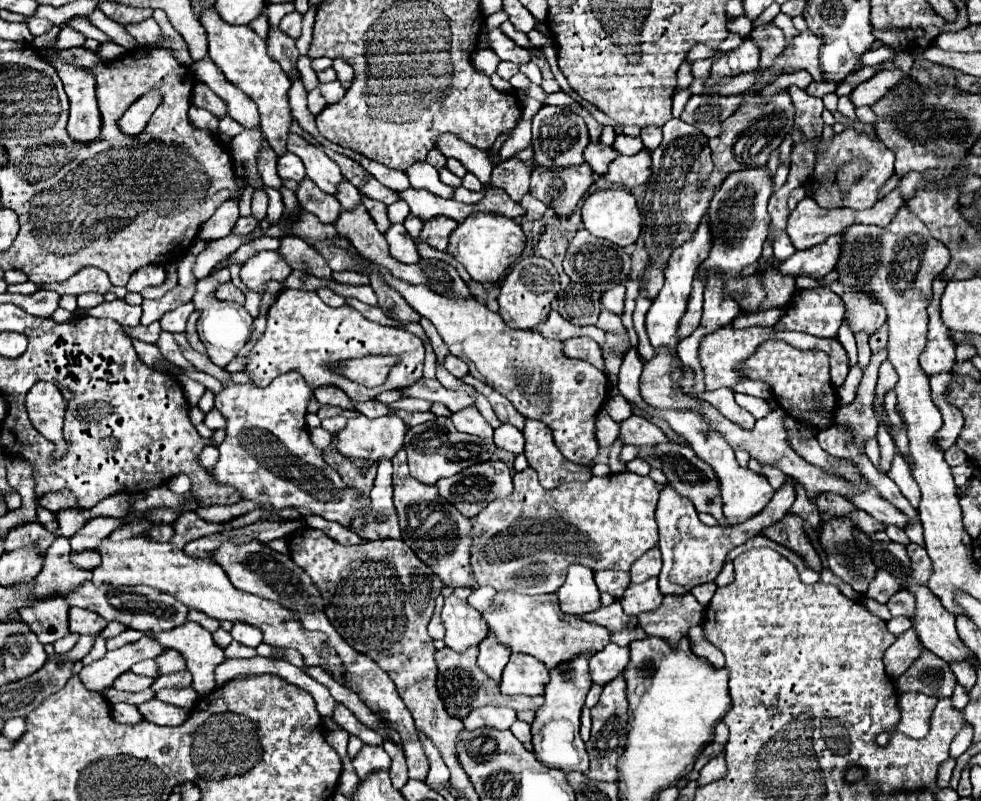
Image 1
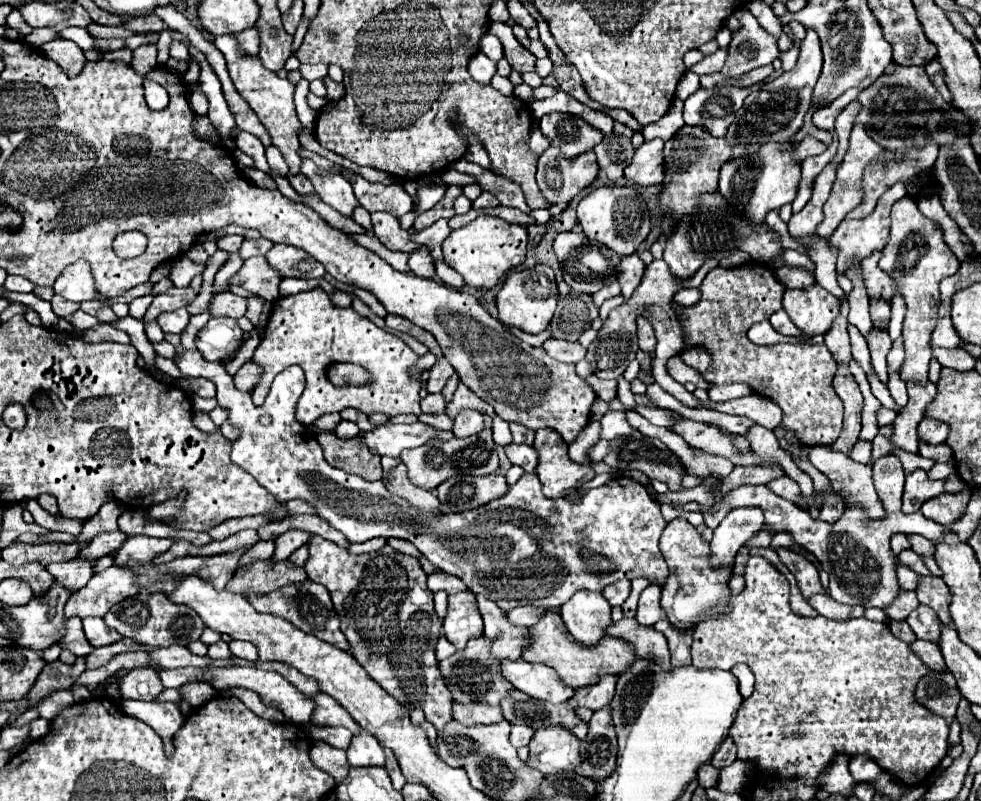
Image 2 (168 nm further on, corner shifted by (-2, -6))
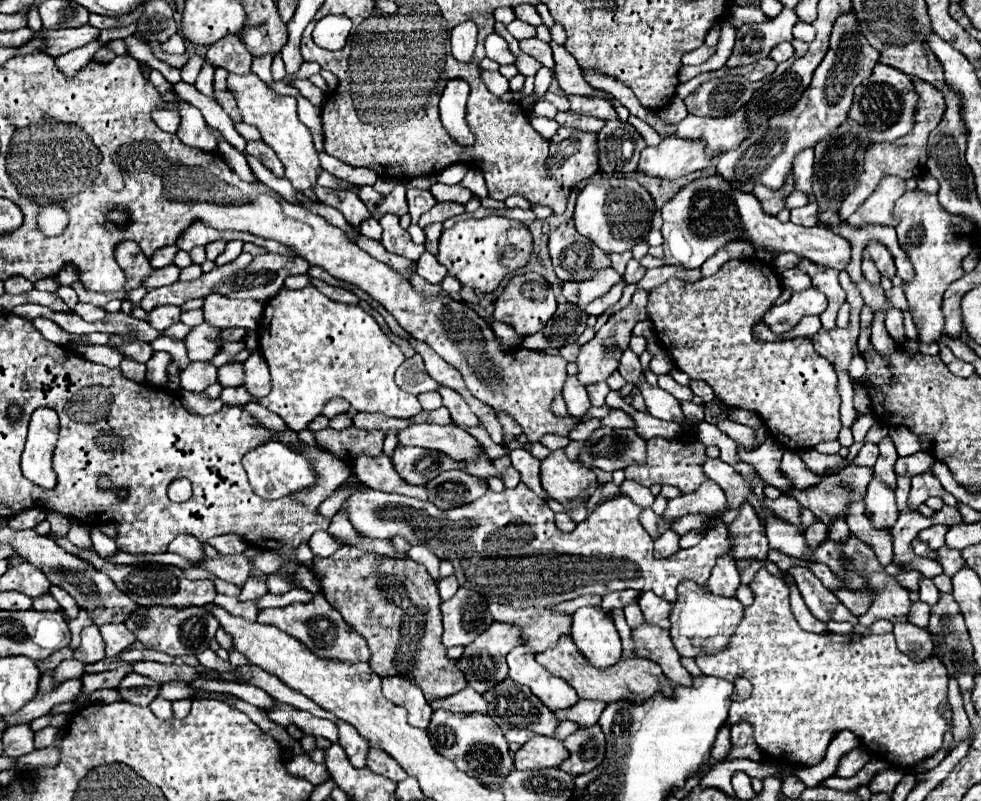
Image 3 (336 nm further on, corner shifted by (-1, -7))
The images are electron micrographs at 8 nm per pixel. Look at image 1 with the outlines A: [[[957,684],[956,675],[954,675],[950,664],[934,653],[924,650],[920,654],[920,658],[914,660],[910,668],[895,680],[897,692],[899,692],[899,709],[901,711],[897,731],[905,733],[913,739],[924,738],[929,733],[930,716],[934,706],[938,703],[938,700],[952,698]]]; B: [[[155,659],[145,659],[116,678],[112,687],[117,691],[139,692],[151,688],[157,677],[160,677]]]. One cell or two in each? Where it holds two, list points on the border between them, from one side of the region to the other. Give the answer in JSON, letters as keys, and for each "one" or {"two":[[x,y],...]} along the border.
{"A":{"two":[[899,694],[906,691],[916,691],[923,692],[929,696],[935,696],[938,699]]},"B":{"two":[[129,671],[150,676],[154,680]]}}

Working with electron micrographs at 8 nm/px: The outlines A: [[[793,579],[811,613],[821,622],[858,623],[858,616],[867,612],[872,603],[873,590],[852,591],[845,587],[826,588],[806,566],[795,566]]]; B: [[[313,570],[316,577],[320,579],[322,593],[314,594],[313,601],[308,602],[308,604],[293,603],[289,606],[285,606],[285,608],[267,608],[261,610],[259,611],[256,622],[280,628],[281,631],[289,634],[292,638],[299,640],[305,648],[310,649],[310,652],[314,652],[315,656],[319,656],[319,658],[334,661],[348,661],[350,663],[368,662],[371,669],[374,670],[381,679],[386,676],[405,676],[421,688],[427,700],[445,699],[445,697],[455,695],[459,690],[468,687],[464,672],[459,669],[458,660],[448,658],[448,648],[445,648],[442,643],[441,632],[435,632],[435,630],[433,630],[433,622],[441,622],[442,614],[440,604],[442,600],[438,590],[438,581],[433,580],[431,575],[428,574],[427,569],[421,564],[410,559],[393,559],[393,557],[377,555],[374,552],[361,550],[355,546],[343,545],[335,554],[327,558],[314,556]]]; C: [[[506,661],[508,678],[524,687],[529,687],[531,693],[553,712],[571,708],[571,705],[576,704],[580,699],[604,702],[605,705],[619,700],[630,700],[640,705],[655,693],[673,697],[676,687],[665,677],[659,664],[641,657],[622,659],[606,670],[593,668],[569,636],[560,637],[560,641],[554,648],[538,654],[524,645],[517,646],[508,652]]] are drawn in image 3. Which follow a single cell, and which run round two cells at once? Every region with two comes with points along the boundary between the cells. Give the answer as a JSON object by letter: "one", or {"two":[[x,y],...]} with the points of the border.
{"A":{"two":[[832,590],[834,595],[857,617]]},"B":{"two":[[321,593],[366,642],[370,652],[368,661]]},"C":{"two":[[537,654],[537,660],[548,671],[566,681],[580,698]]}}

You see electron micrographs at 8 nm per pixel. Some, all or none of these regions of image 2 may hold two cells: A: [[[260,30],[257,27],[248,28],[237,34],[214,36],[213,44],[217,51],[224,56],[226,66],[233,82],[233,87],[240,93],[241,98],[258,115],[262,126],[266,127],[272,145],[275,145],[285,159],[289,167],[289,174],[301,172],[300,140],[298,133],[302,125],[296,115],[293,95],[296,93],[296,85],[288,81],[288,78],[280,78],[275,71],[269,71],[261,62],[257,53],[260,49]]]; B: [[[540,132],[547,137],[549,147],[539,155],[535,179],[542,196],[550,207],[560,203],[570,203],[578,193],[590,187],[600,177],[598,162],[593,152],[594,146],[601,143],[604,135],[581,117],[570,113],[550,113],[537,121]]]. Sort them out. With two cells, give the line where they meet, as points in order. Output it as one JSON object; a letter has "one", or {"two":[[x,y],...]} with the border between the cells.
{"A":{"two":[[235,34],[240,50],[243,53],[256,55]]},"B":{"two":[[549,146],[555,146],[558,152],[565,158],[592,150]]}}

